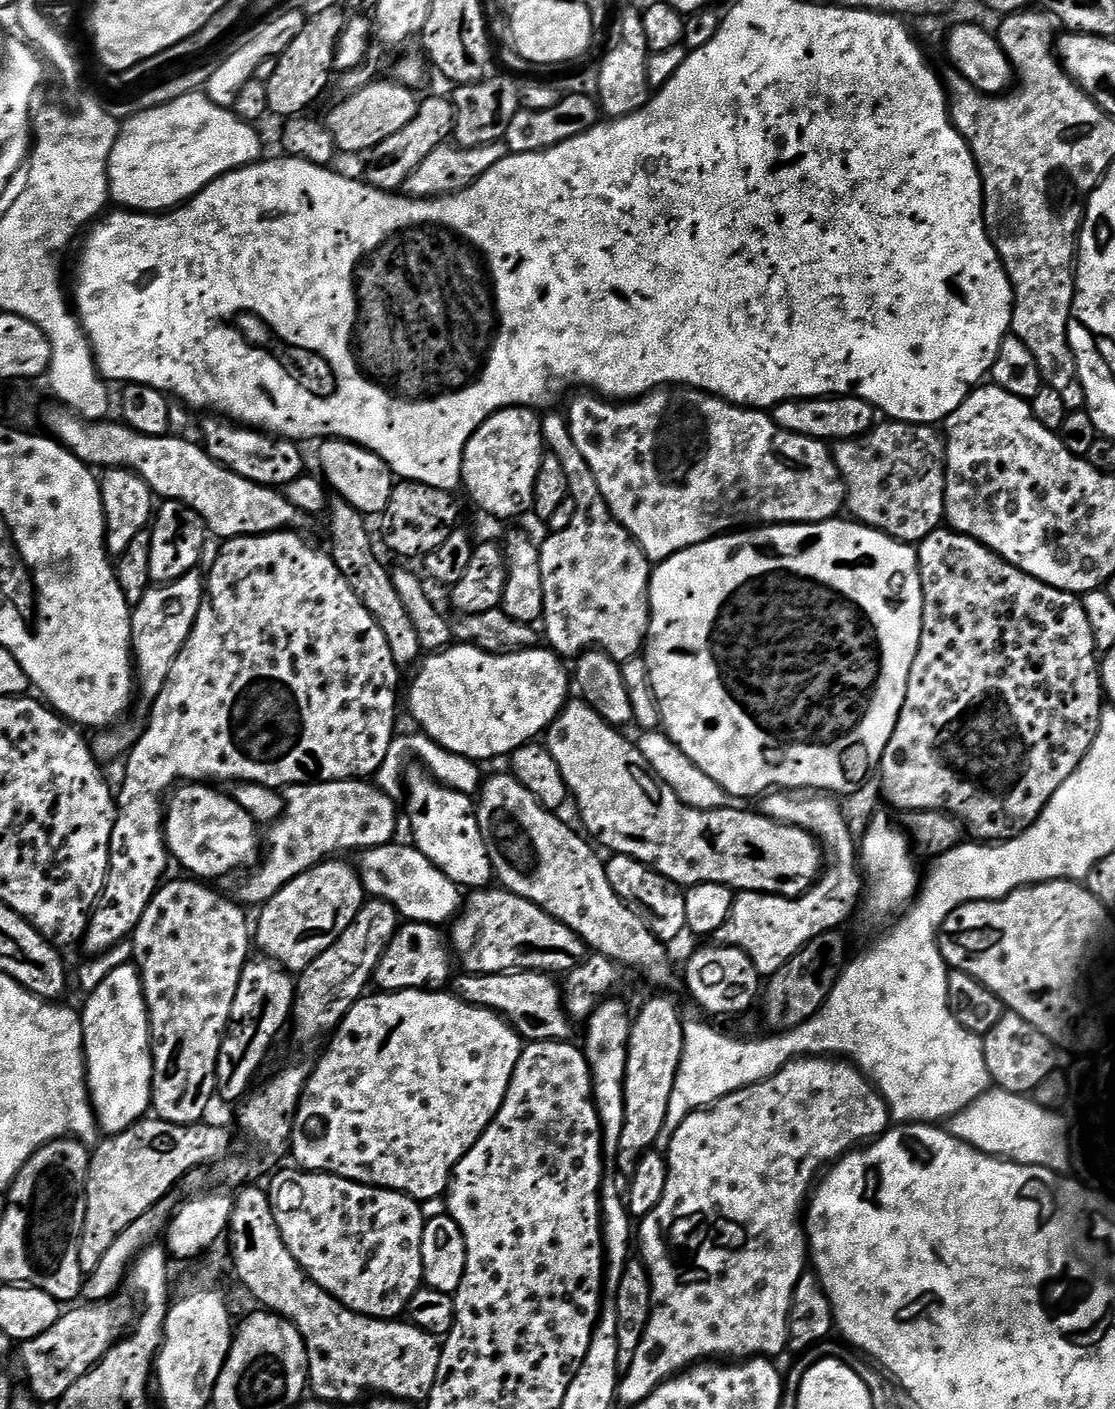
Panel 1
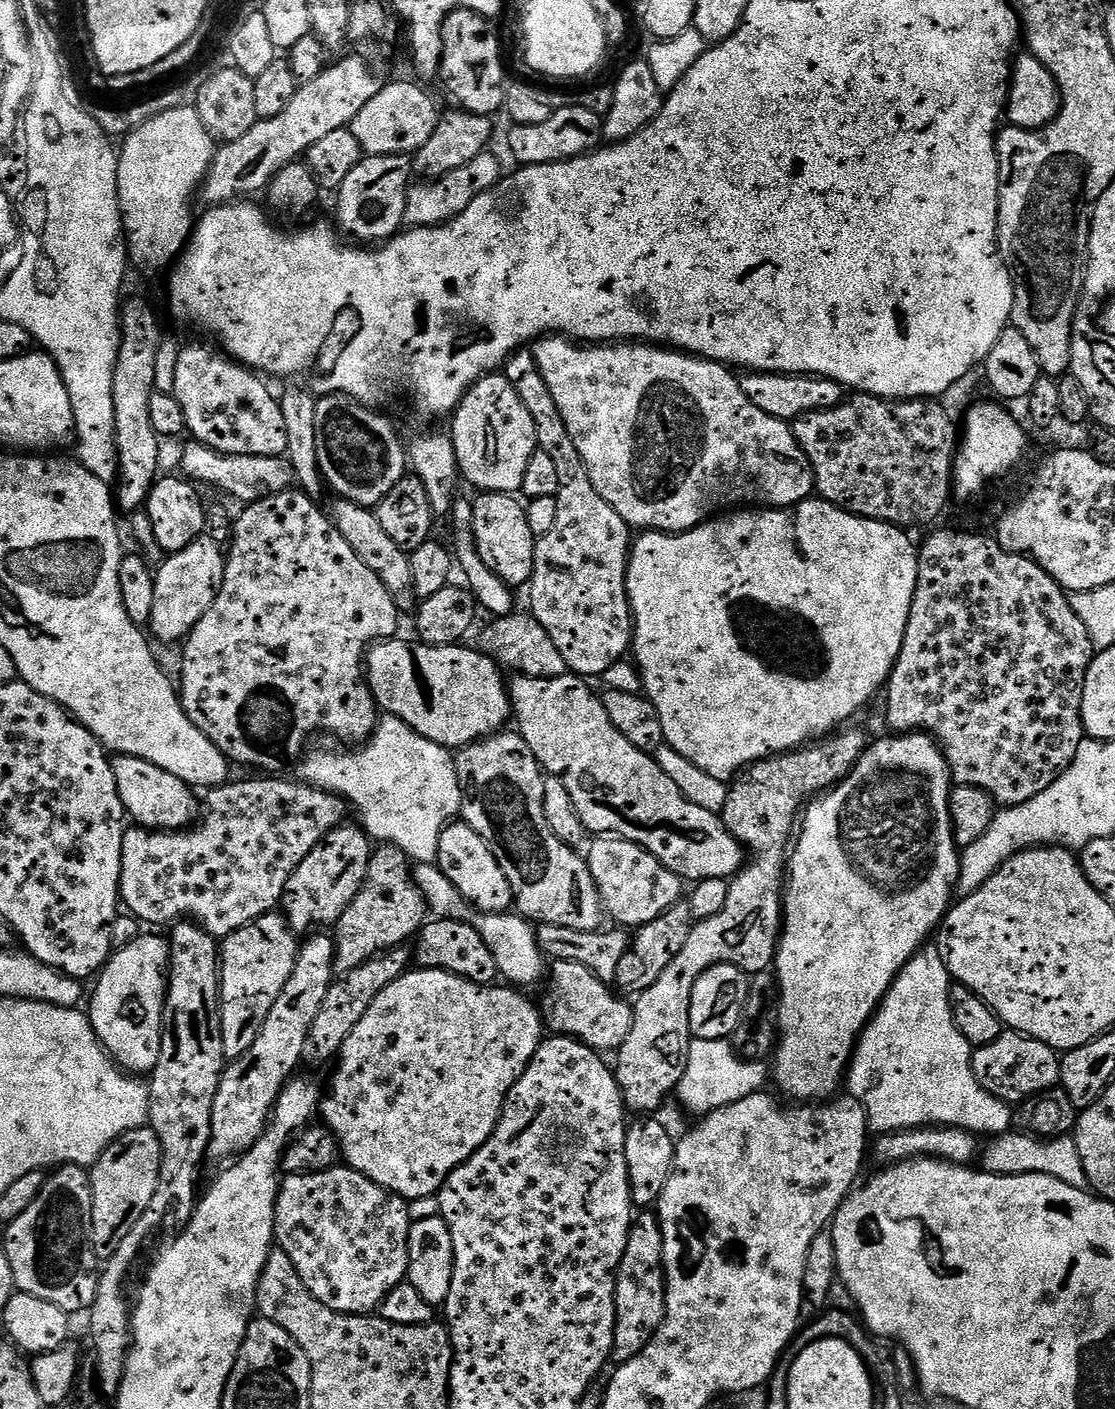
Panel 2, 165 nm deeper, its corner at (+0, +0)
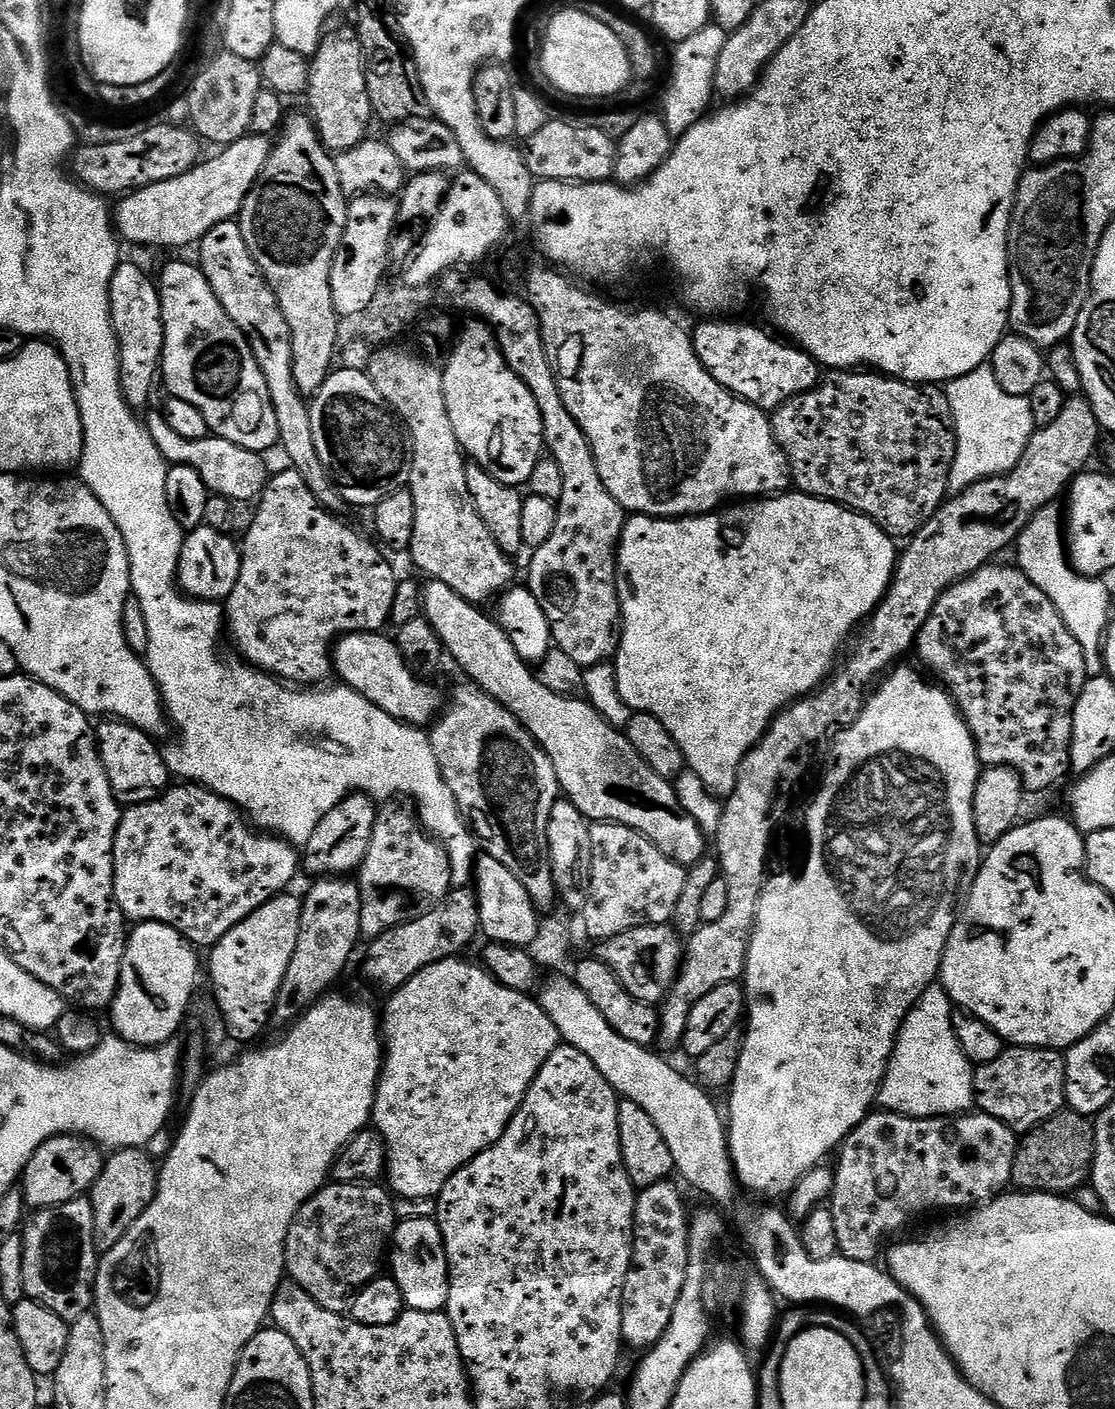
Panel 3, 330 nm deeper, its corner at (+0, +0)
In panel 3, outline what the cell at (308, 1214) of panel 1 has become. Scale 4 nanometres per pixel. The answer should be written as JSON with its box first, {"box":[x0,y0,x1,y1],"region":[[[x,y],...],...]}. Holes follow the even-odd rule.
{"box":[284,1182,398,1313],"region":[[[329,1182],[312,1195],[298,1210],[292,1220],[288,1237],[284,1243],[284,1267],[287,1275],[318,1306],[331,1312],[347,1313],[352,1306],[352,1299],[366,1282],[381,1275],[380,1263],[385,1263],[386,1253],[392,1242],[392,1233],[396,1231],[398,1217],[394,1196],[387,1187],[374,1184],[337,1184]]]}

